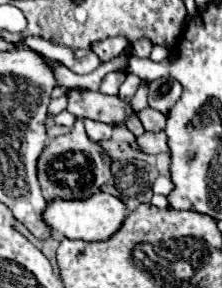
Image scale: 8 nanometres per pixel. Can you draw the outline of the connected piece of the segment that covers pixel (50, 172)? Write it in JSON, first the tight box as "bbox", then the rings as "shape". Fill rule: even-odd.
{"bbox":[37,120,111,200],"shape":[[[77,120],[73,132],[57,136],[55,140],[51,140],[43,154],[39,156],[37,162],[37,176],[39,176],[39,184],[43,190],[45,200],[53,200],[53,198],[89,198],[95,192],[99,192],[101,184],[105,184],[111,176],[109,172],[109,156],[101,150],[99,144],[91,142],[85,134],[83,122]]]}

